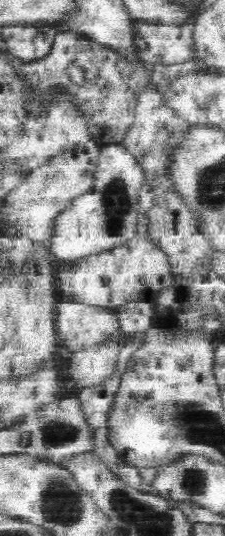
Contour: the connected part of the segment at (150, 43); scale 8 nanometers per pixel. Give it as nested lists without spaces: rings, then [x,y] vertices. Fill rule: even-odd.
[[[138,22],[137,30],[141,36],[138,39],[138,49],[140,49],[138,54],[144,57],[146,61],[153,61],[158,65],[176,66],[193,63],[195,43],[194,32],[191,27],[161,27]]]

